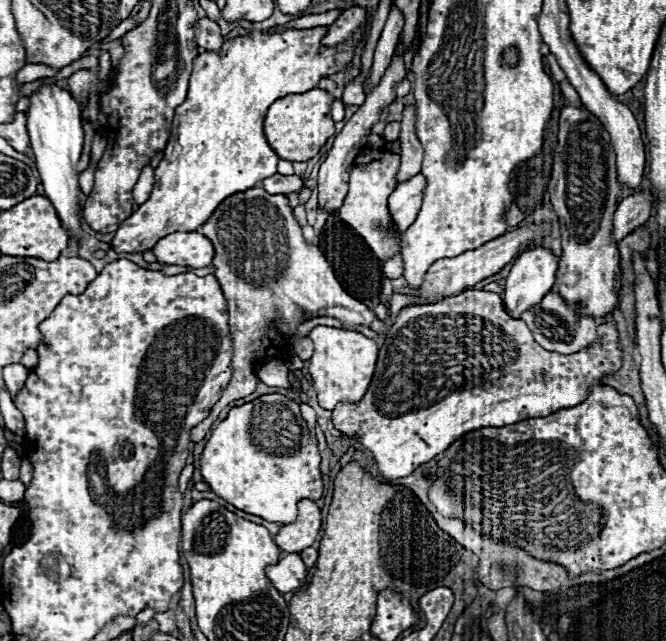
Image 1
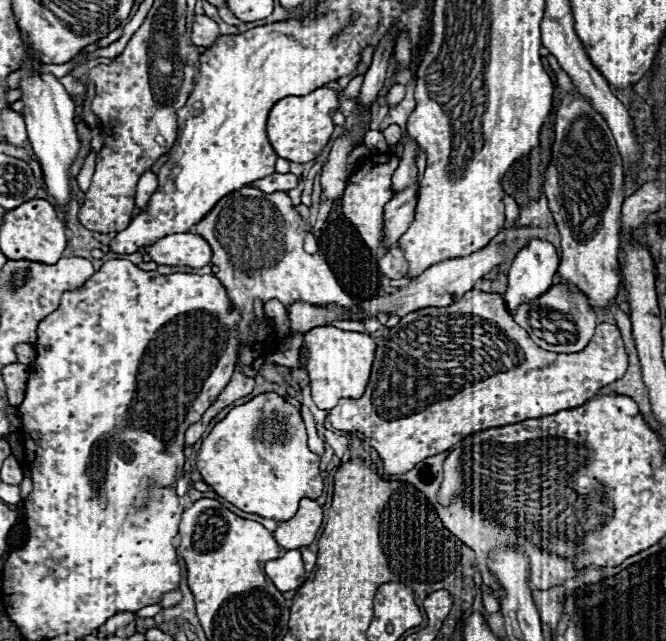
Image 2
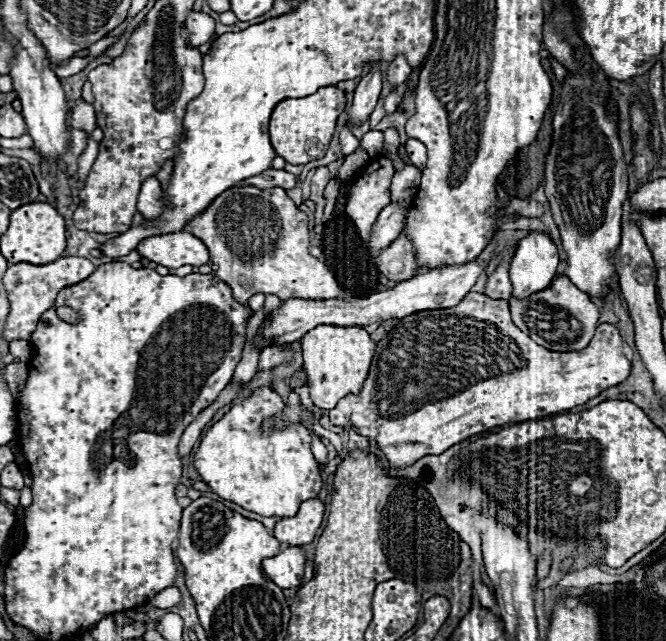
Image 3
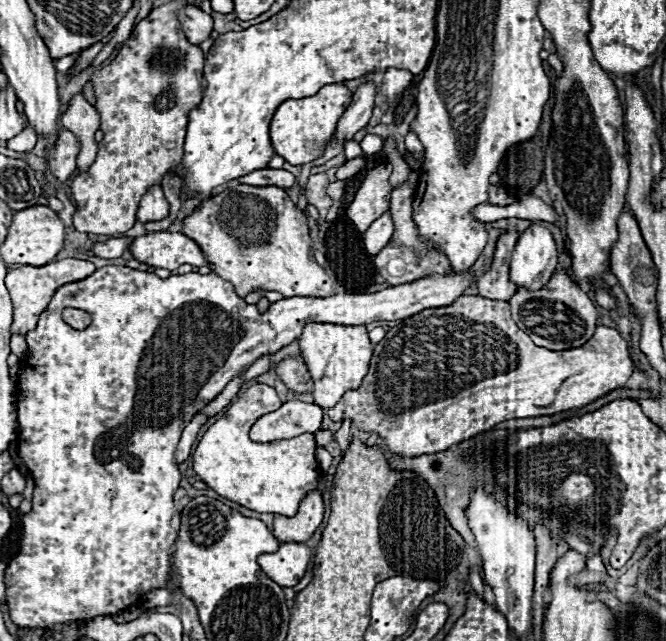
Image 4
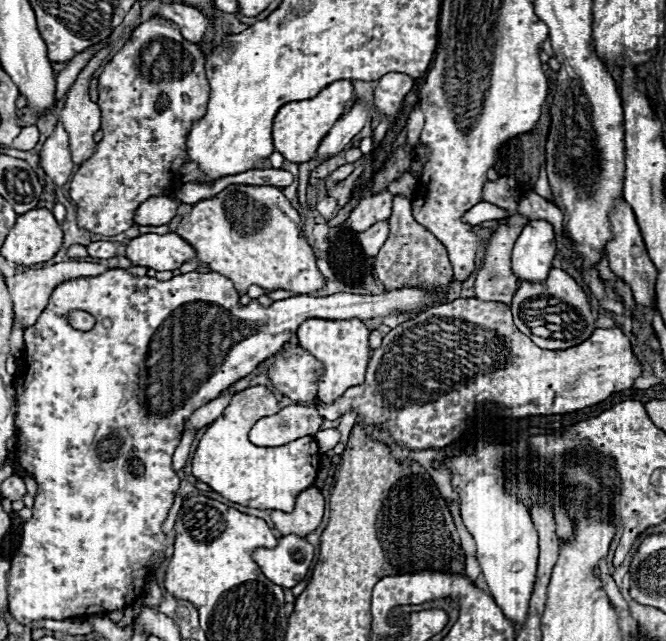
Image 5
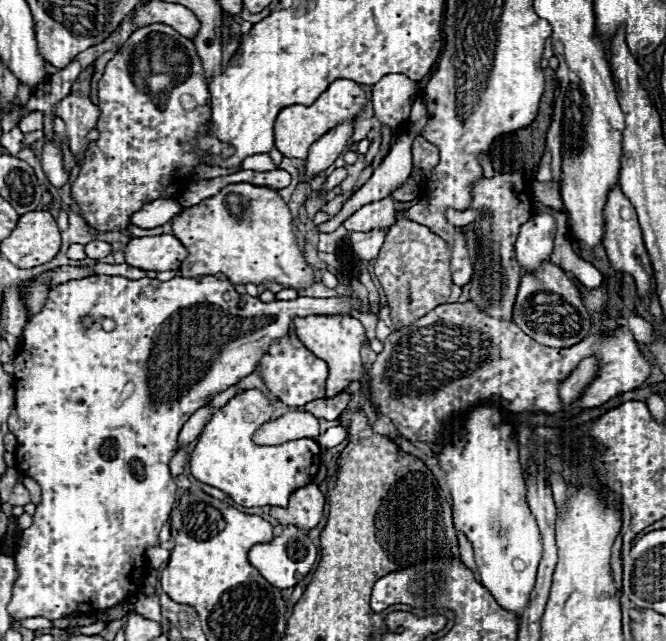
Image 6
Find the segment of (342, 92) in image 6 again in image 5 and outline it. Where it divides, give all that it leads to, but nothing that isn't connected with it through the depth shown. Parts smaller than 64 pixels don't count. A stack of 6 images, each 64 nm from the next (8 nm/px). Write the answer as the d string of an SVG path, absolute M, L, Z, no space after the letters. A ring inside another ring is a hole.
M336 80L326 86L316 98L302 100L302 102L288 102L284 104L276 118L274 118L274 148L290 162L308 162L312 160L320 140L330 132L330 128L340 120L342 114L352 110L358 96L354 94L354 86L350 80Z

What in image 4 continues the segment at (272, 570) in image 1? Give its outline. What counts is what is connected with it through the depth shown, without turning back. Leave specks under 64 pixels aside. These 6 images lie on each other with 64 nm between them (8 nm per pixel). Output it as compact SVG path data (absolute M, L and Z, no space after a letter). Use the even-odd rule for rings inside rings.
M282 542L272 554L260 554L258 564L264 574L284 588L292 588L300 582L306 566L312 558L310 548L304 542Z

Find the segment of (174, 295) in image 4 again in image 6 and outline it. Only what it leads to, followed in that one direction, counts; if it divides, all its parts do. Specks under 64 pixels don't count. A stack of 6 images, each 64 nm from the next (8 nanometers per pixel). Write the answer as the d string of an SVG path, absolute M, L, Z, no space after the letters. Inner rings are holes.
M88 276L82 280L70 280L66 284L58 284L50 290L46 304L36 316L32 316L22 332L22 346L18 350L18 356L14 356L14 408L8 418L8 428L18 440L16 448L16 462L18 468L30 476L34 482L42 488L42 502L36 508L36 516L32 520L32 526L22 534L20 542L20 554L16 554L16 566L18 566L18 580L12 588L12 600L8 604L8 612L14 620L22 618L36 618L44 616L48 620L58 620L68 614L92 614L96 610L112 608L126 598L134 596L142 584L144 574L148 572L144 552L148 546L160 546L158 534L168 520L168 514L176 502L176 484L170 476L168 462L176 450L178 434L184 426L184 422L202 406L206 406L218 392L228 390L230 386L238 384L244 376L252 374L258 360L264 352L268 352L268 346L272 340L282 338L292 328L292 318L296 316L308 316L308 314L354 314L360 310L360 302L346 296L336 298L310 298L300 296L296 300L274 300L274 302L260 302L258 298L252 298L248 294L238 294L228 280L216 280L216 276L202 276L202 278L182 278L176 276L172 280L160 282L156 278L142 278L142 280L128 280L122 276ZM90 316L94 322L86 328L82 324L82 318ZM102 318L112 318L116 322L116 328L106 332L100 326Z

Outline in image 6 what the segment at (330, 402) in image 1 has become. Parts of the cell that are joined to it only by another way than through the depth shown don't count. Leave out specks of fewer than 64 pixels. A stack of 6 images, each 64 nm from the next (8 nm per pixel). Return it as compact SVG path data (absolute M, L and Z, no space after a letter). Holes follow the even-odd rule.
M310 314L308 318L296 318L294 322L296 334L300 342L320 360L328 362L330 368L330 378L326 380L326 398L332 398L340 394L350 382L362 380L364 368L362 368L362 358L360 358L360 348L366 342L366 330L360 320L352 316L334 316L334 314Z

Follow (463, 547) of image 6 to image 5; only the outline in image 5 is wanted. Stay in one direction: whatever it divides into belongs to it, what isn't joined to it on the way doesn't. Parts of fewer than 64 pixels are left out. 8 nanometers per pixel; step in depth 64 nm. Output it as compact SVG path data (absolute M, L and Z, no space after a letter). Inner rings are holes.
M466 556L465 561L465 574L472 580L474 584L476 584L477 578L481 573L481 569L479 564L476 564L476 558L474 556Z

